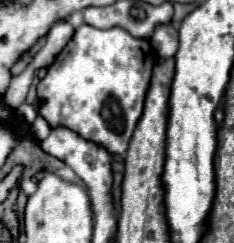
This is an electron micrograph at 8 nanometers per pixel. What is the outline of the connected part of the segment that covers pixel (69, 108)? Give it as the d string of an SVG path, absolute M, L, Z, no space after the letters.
M83 24L37 86L37 98L45 100L39 114L49 126L61 124L85 140L103 146L107 152L121 156L143 114L155 60L149 40L133 38L123 28L101 30Z

